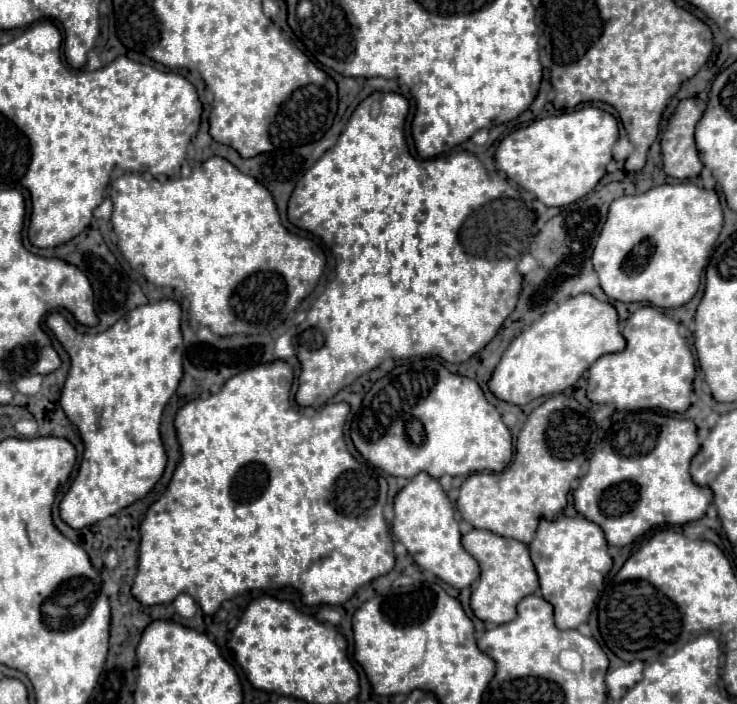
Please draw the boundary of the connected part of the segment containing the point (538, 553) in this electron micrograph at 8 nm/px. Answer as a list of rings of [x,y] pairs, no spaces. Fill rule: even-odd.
[[[582,515],[560,517],[554,521],[542,519],[536,539],[530,543],[530,555],[540,577],[542,597],[554,605],[556,627],[576,629],[586,623],[596,597],[604,587],[604,577],[612,569],[604,531]]]

